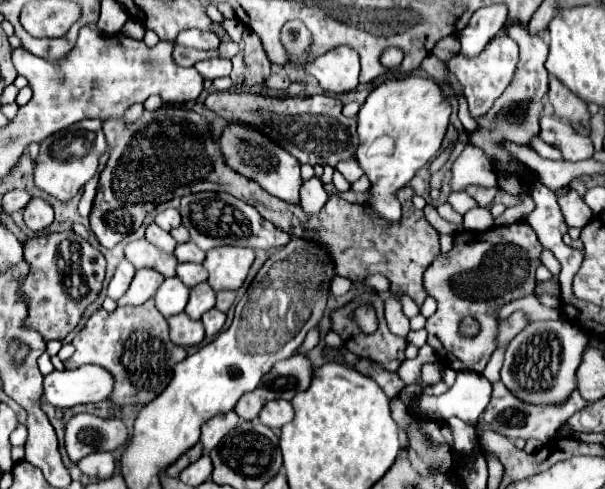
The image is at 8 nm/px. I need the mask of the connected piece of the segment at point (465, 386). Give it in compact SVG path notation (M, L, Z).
M460 371L458 377L456 377L456 383L446 393L442 393L442 395L420 395L418 409L420 409L420 415L426 417L426 419L448 421L450 417L460 417L462 421L476 425L480 415L484 413L488 401L490 401L490 393L492 393L492 385L482 373Z

